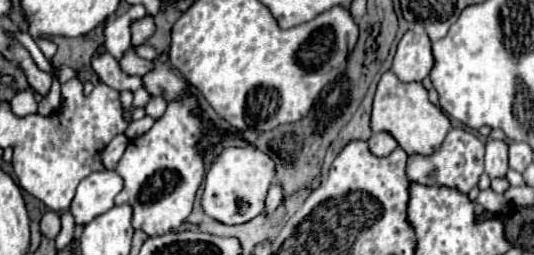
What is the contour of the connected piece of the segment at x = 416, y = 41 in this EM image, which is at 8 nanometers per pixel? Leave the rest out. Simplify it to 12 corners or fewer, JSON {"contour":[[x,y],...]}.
{"contour":[[411,30],[397,44],[393,72],[421,82],[433,68],[431,40]]}

